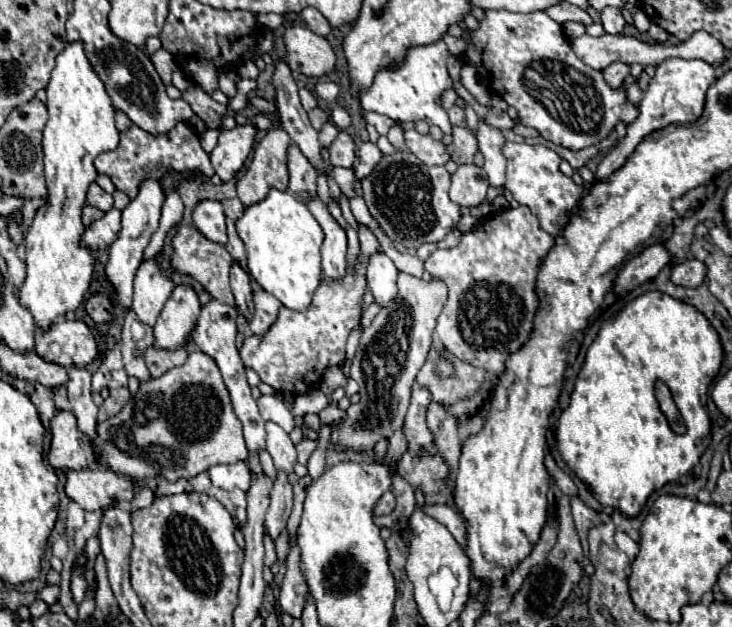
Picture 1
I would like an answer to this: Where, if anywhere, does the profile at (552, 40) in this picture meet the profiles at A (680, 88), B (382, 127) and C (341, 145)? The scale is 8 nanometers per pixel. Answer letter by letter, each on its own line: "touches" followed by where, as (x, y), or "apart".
A: touches (636, 117)
B: apart
C: apart

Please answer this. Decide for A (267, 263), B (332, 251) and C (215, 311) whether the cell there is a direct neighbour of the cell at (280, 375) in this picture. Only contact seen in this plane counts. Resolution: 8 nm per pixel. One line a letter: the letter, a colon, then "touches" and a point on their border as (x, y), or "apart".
A: touches (308, 305)
B: touches (336, 280)
C: touches (239, 357)

